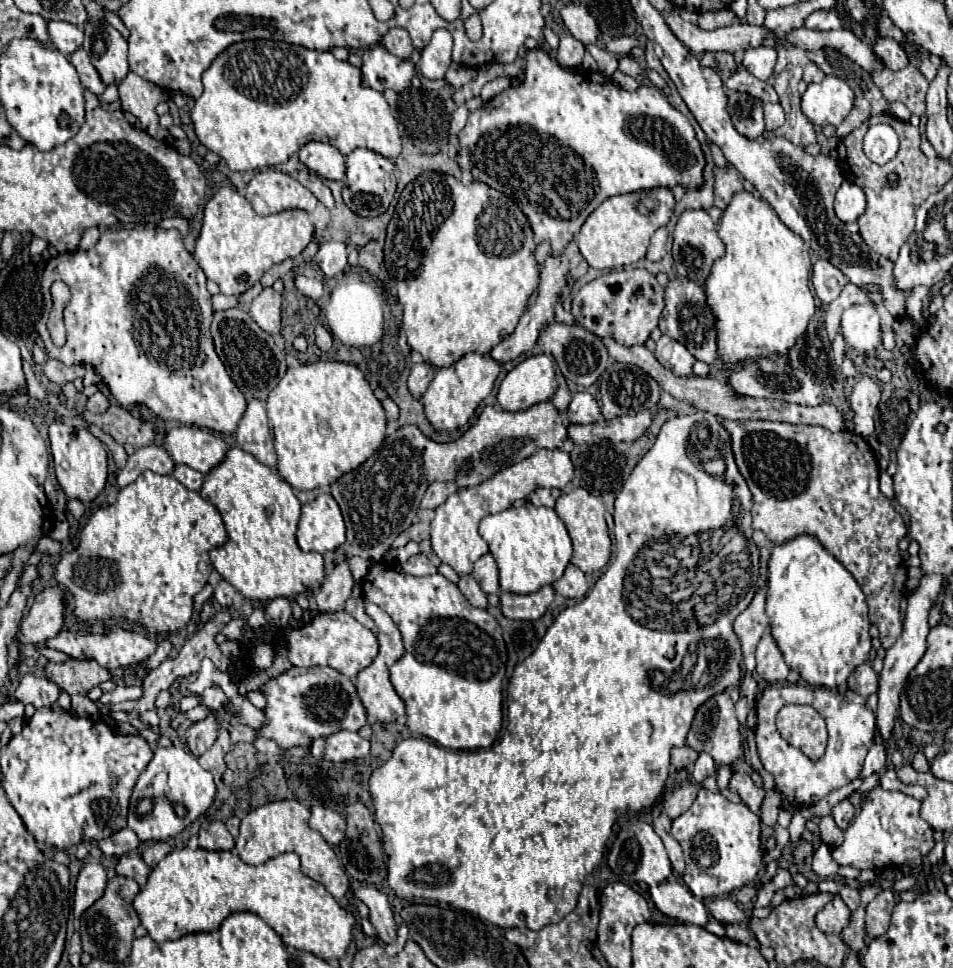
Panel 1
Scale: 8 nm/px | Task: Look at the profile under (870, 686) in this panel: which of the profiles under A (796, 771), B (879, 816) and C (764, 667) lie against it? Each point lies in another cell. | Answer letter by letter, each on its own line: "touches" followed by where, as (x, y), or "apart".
A: touches (856, 692)
B: apart
C: apart

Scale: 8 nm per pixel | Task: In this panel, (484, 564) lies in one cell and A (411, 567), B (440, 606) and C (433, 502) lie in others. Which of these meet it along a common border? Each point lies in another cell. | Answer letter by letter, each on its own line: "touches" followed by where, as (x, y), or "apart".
A: apart
B: apart
C: apart

